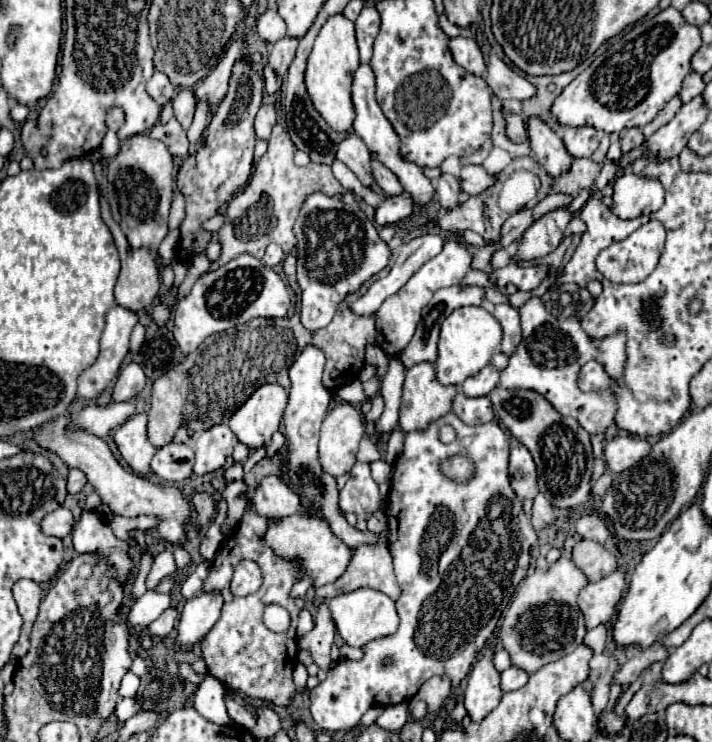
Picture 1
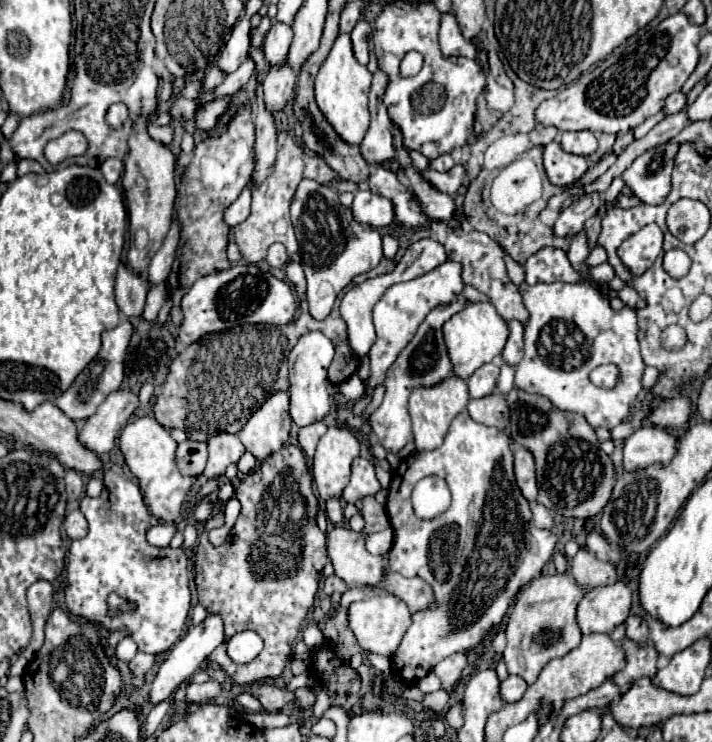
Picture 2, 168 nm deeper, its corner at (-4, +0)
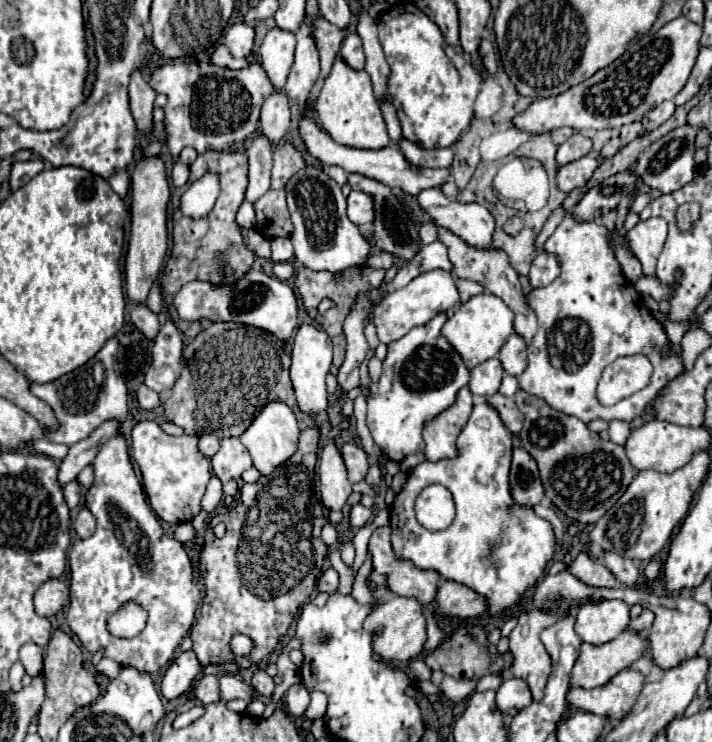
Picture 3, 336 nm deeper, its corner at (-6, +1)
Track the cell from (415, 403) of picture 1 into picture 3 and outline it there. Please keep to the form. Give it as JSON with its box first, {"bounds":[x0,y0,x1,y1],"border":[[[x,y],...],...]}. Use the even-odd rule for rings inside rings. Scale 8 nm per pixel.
{"bounds":[424,388,474,460],"border":[[[462,388],[458,392],[458,398],[454,406],[438,414],[430,424],[424,428],[424,442],[426,460],[446,460],[456,456],[456,436],[464,430],[464,424],[468,422],[468,416],[472,414],[474,398],[468,388]]]}

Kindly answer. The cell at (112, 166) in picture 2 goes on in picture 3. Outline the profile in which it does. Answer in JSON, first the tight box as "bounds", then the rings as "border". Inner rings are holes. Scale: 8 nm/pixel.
{"bounds":[110,170,130,196],"border":[[[124,170],[116,172],[116,174],[110,178],[110,186],[112,186],[112,190],[114,190],[118,196],[126,196],[126,194],[128,194],[128,188],[130,188],[130,176],[128,176],[128,172],[124,172]]]}

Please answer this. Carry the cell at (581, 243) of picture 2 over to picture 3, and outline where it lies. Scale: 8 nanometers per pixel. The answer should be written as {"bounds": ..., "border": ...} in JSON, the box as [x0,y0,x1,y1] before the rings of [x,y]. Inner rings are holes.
{"bounds":[518,212,684,424],"border":[[[566,212],[556,232],[544,244],[544,250],[548,254],[558,254],[560,276],[544,288],[534,288],[532,294],[528,296],[528,304],[538,316],[538,334],[528,346],[528,366],[518,376],[518,384],[528,394],[542,398],[550,408],[576,416],[584,424],[596,418],[602,418],[606,422],[612,422],[612,420],[632,422],[646,408],[646,404],[666,386],[666,382],[674,380],[684,370],[682,358],[674,350],[672,342],[668,340],[664,326],[654,318],[646,302],[640,302],[640,294],[624,278],[610,240],[612,240],[612,230],[608,230],[606,226],[600,226],[596,222],[578,222],[572,212]],[[630,354],[644,354],[650,358],[654,366],[650,384],[644,390],[616,402],[614,406],[602,406],[596,398],[596,386],[602,370],[616,358],[630,356]]]}

